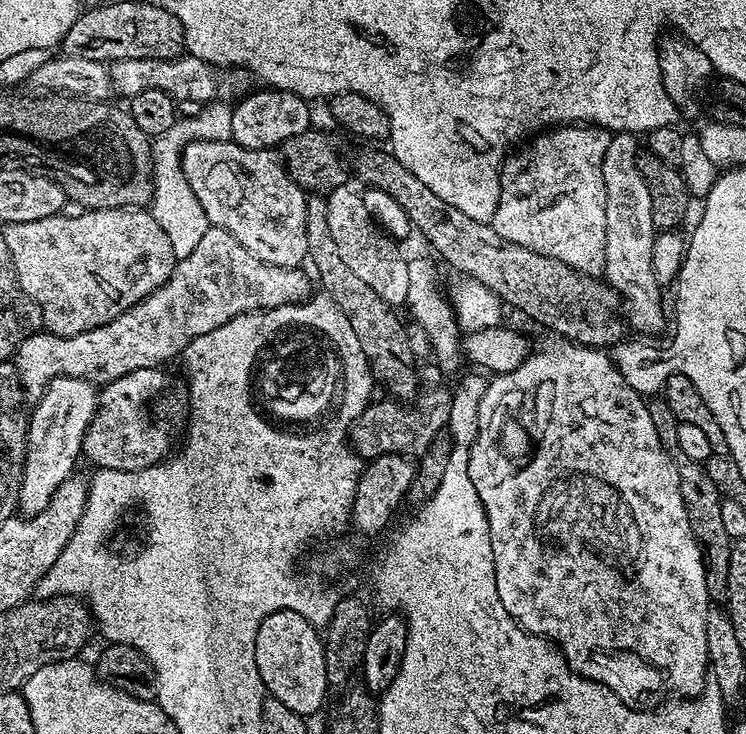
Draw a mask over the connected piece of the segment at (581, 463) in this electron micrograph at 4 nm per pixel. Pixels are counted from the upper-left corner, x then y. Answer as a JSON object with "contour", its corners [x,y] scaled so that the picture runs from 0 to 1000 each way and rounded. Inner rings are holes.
{"contour":[[[759,473],[764,474],[714,478],[689,504],[661,511],[654,518],[651,537],[643,541],[645,574],[665,574],[655,583],[654,579],[645,582],[638,593],[638,599],[633,604],[627,644],[630,657],[635,657],[635,668],[641,668],[641,678],[657,717],[668,815],[673,815],[673,826],[678,826],[697,854],[710,864],[739,872],[773,921],[784,921],[787,926],[812,935],[828,946],[831,954],[854,956],[853,954],[863,954],[867,948],[879,948],[890,941],[901,943],[895,946],[912,951],[932,951],[944,937],[949,910],[946,837],[952,819],[941,755],[925,722],[925,706],[920,706],[920,689],[914,684],[906,638],[882,597],[882,586],[877,586],[877,575],[871,575],[865,541],[839,522],[819,489],[795,473]]]}

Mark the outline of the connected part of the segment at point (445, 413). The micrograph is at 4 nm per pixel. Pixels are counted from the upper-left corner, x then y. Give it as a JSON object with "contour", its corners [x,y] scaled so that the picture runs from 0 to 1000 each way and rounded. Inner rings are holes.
{"contour":[[[574,529],[567,534],[568,530],[551,548],[513,542],[495,549],[493,556],[485,559],[483,568],[472,576],[469,604],[473,612],[488,624],[503,624],[524,616],[540,616],[554,624],[567,619],[576,608],[582,591],[597,587],[609,567],[606,540],[598,530]]]}

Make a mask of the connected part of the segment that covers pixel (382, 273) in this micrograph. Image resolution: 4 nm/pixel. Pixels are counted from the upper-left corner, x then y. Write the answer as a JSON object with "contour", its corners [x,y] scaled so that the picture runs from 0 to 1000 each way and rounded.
{"contour":[[[472,253],[448,256],[437,267],[440,290],[442,292],[442,320],[453,334],[453,346],[507,406],[527,417],[540,416],[550,391],[548,356],[536,345],[538,335],[527,323],[521,322],[491,286],[481,260],[476,262]]]}

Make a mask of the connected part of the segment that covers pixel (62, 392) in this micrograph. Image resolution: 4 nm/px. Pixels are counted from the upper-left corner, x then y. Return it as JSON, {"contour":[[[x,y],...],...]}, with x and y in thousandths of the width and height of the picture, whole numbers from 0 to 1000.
{"contour":[[[84,511],[75,514],[67,520],[58,538],[47,546],[46,553],[48,553],[48,557],[44,559],[43,567],[40,565],[38,572],[38,612],[32,620],[32,639],[24,661],[28,692],[25,696],[34,704],[50,703],[52,698],[62,695],[72,668],[78,668],[78,662],[83,662],[83,657],[88,657],[91,650],[103,642],[102,625],[105,628],[109,625],[113,593],[129,563],[131,529],[130,525],[126,526],[122,520],[125,520],[122,516],[111,512],[94,514]]]}

